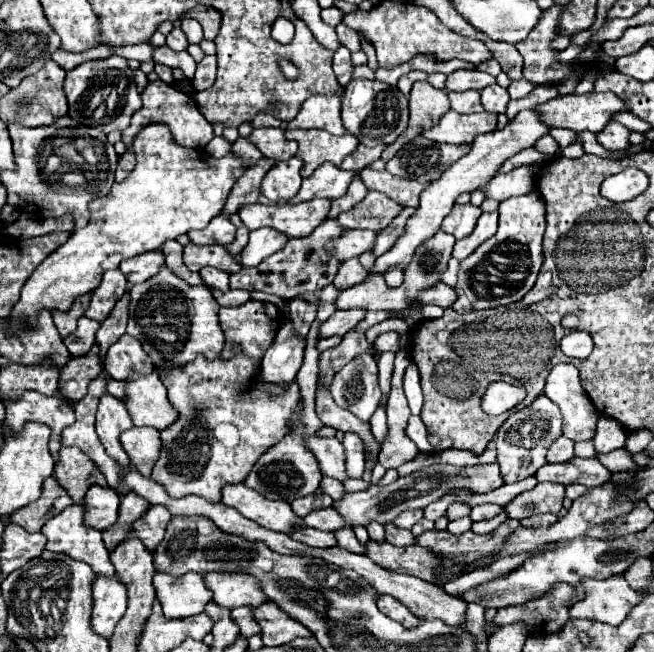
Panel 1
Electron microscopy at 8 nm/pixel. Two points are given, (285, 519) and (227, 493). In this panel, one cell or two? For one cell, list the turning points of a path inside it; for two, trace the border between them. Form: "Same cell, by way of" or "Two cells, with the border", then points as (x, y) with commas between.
Same cell, by way of (247, 494)

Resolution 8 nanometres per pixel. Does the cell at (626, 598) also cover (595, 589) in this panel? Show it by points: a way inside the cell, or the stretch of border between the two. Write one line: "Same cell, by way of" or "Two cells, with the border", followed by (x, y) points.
Same cell, by way of (615, 594)

